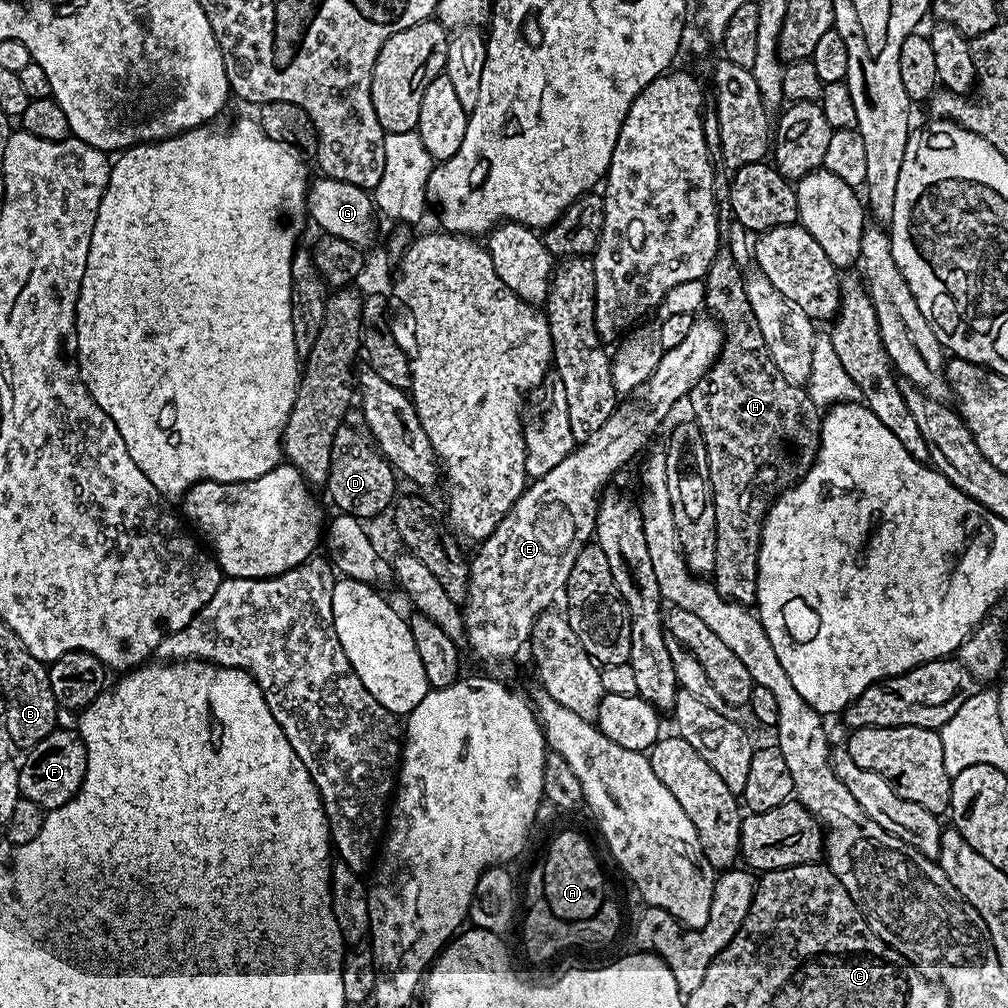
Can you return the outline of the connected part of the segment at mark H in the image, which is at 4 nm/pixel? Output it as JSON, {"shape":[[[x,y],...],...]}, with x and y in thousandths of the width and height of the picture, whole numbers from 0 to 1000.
{"shape":[[[715,245],[708,260],[704,260],[698,273],[698,302],[707,317],[714,322],[718,338],[706,366],[687,385],[687,409],[688,419],[694,425],[700,438],[700,458],[704,462],[704,482],[708,498],[708,518],[710,519],[710,565],[708,578],[716,590],[731,599],[746,601],[752,589],[752,546],[754,527],[758,521],[758,511],[770,493],[787,480],[792,479],[804,466],[810,456],[813,441],[813,418],[815,407],[804,395],[801,384],[776,375],[772,363],[760,347],[760,335],[752,327],[752,315],[740,296],[739,271],[722,245]]]}

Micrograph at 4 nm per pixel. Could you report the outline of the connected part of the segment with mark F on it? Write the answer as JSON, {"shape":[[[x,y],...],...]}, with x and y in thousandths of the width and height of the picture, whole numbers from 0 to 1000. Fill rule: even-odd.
{"shape":[[[57,720],[53,726],[46,728],[42,736],[27,743],[24,758],[20,763],[20,789],[25,794],[34,796],[39,802],[51,804],[65,800],[77,788],[87,763],[85,740],[81,736],[78,725],[71,726],[63,720]]]}

